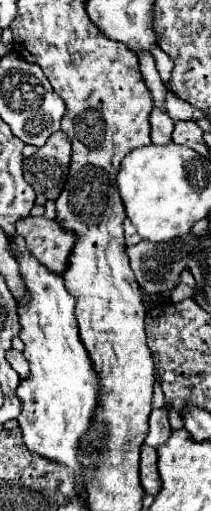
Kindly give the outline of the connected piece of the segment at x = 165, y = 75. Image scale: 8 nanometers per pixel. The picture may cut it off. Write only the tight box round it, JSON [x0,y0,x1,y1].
[153,49,173,85]

